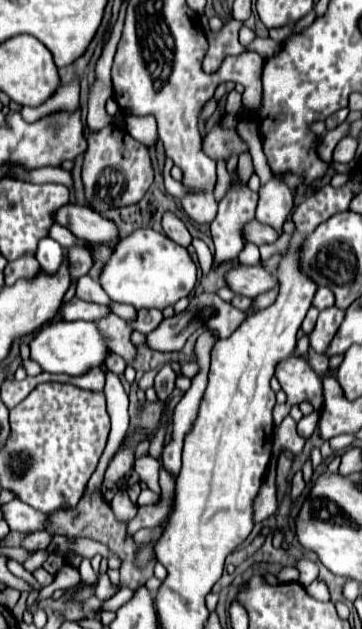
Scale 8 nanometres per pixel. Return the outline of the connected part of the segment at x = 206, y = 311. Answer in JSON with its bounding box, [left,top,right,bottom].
[145,292,245,352]

